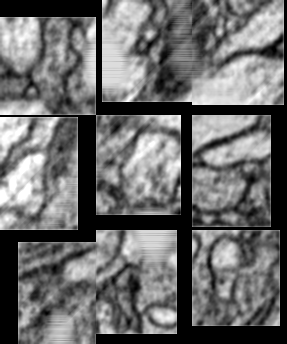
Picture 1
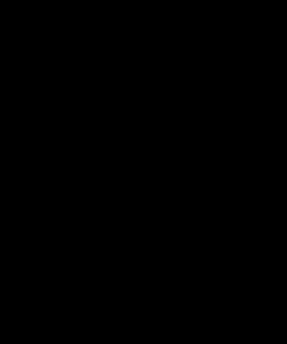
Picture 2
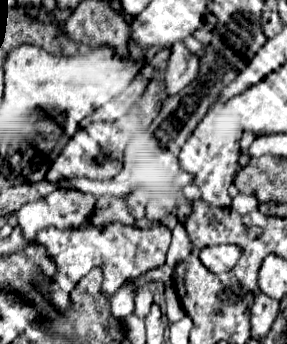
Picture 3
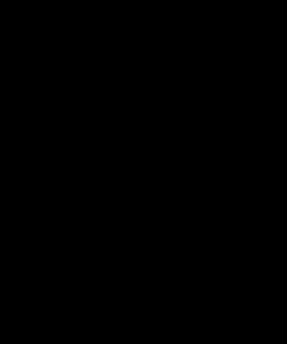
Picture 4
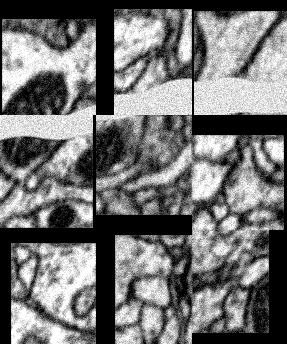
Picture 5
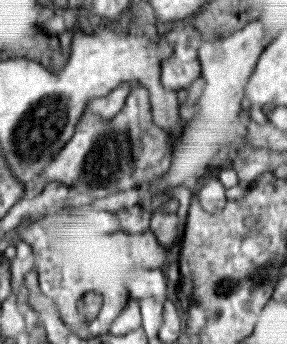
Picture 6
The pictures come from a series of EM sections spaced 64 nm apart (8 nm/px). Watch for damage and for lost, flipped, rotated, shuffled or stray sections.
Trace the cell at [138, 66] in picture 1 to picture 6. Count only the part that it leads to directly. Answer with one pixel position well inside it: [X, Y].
[179, 74]

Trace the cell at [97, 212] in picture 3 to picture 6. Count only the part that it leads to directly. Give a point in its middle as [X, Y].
[136, 221]

